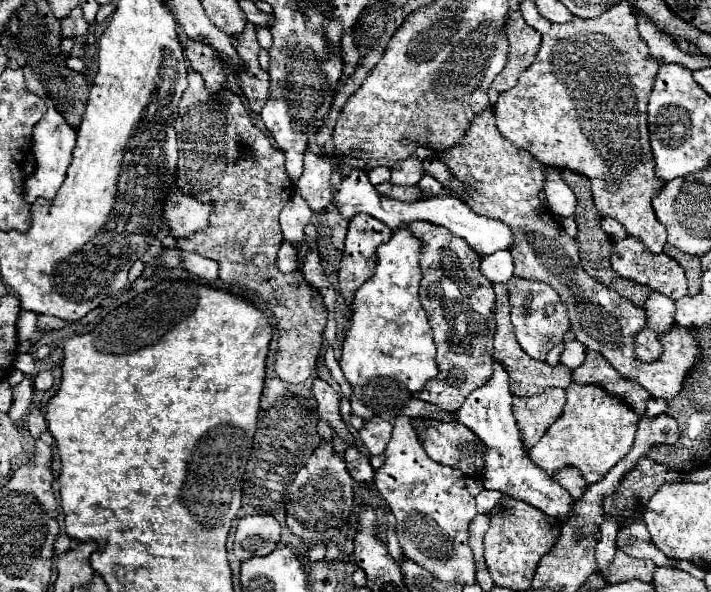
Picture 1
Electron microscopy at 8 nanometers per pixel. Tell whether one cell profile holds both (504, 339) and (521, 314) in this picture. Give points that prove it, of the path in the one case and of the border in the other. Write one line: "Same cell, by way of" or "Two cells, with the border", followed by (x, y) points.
Two cells, with the border (507, 284), (511, 307), (510, 317), (519, 346), (532, 359), (545, 362)

